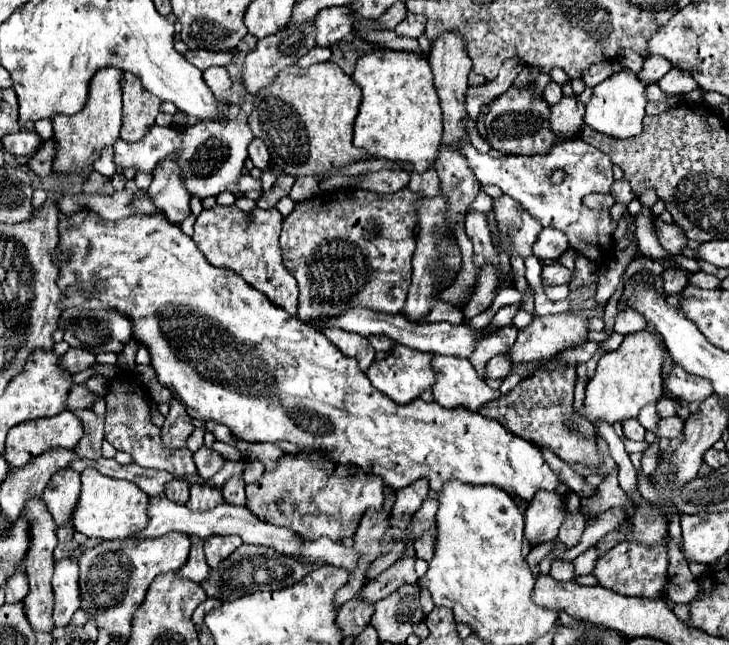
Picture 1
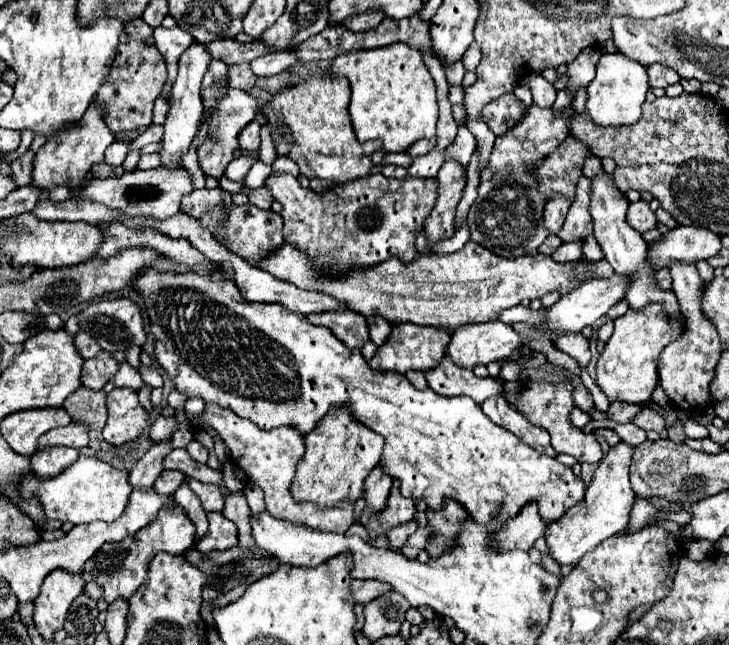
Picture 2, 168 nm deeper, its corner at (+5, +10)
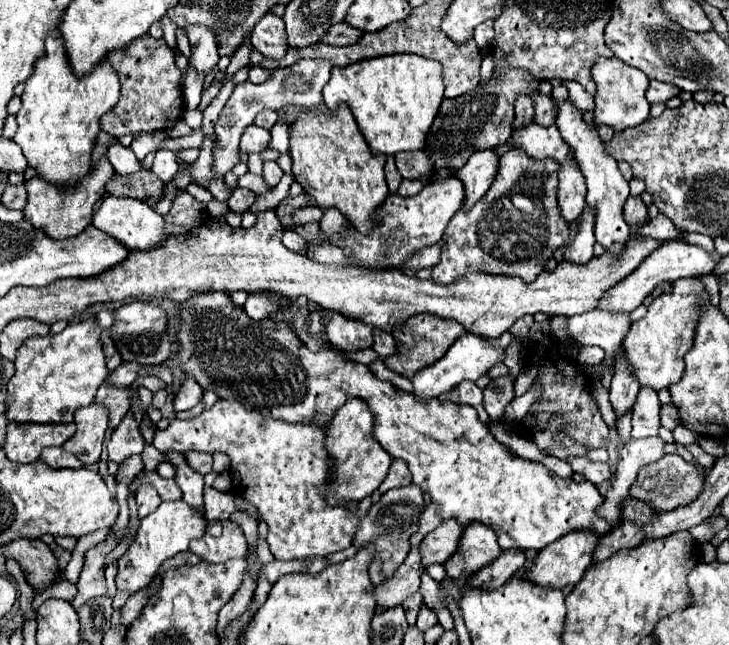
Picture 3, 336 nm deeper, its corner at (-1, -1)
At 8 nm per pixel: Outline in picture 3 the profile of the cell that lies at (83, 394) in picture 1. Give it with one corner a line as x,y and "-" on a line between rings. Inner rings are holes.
121,363
107,379
105,383
113,383
113,385
119,385
119,387
129,387
135,379
137,379
137,369
139,365
137,363

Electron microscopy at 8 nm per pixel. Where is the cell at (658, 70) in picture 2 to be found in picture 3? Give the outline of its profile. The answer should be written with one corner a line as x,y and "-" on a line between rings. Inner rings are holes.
651,81
649,89
647,89
647,99
649,99
651,105
653,105
653,103
665,103
665,101
669,101
671,97
675,97
675,95
679,95
679,93
681,93
681,89
675,87
675,85

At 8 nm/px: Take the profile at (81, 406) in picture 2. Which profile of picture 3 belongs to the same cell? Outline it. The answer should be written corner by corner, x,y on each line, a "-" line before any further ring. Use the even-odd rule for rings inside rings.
101,385
97,395
95,395
95,403
103,405
107,409
109,415
109,429
115,429
123,415
129,411
129,397
131,391
123,389
123,387
111,387
111,385

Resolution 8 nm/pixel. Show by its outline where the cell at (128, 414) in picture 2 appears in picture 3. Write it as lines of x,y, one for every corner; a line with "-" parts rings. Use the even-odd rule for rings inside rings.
129,411
123,421
119,423
117,429
113,429
113,435
111,435
111,441
107,445
109,449
109,459
115,461
115,463
121,463
125,461
129,455
133,453
141,453
145,447
145,439
139,431
139,423
135,421
133,413

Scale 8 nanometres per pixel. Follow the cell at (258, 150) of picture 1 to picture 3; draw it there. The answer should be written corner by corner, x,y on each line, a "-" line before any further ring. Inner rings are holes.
249,125
243,135
241,135
241,153
261,153
267,149
269,145
269,131
267,129
259,129
255,125

